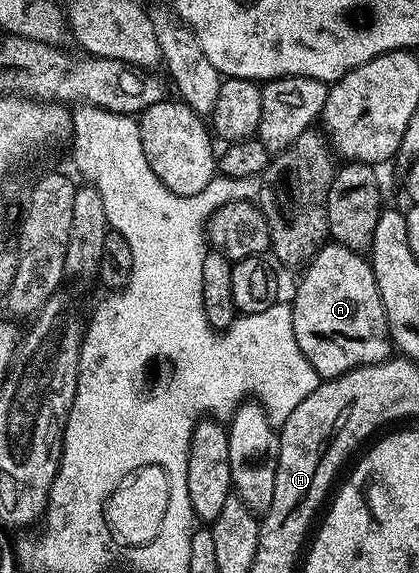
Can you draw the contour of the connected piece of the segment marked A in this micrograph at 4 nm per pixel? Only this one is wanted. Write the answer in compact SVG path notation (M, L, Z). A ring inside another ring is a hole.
M327 243L308 262L304 272L298 281L298 294L290 305L292 331L304 359L312 363L319 378L343 377L353 369L391 360L390 328L369 260L348 247Z

